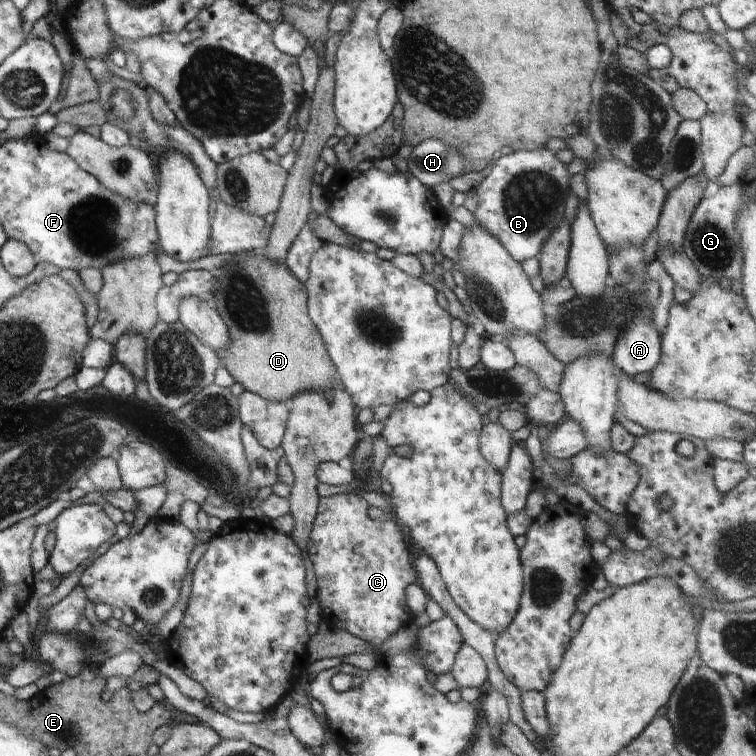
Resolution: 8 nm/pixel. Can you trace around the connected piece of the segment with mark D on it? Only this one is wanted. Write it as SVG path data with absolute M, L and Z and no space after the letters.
M262 251L226 253L225 262L213 272L213 275L216 282L213 303L230 334L228 346L216 350L216 354L220 365L228 370L235 382L270 402L289 403L298 392L306 390L326 392L328 388L332 388L338 381L337 372L330 355L326 352L322 335L308 316L309 299L305 284L286 268L285 263L268 260Z

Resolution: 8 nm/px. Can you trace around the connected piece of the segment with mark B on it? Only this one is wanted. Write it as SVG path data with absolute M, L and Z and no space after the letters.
M547 148L529 151L520 149L509 155L502 154L490 174L475 187L478 202L473 210L474 222L488 234L498 238L498 242L516 262L522 263L528 258L538 256L546 238L556 230L562 218L565 218L564 206L566 198L571 194L570 178L567 164L560 162L556 153Z

